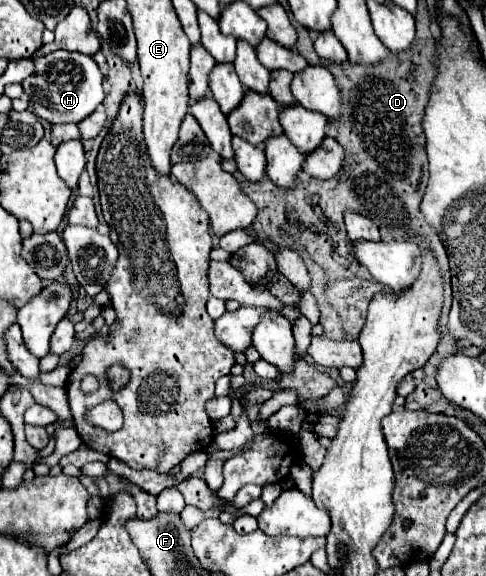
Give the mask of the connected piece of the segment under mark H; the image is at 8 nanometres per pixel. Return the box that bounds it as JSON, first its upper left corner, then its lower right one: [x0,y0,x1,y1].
[22,50,104,124]

